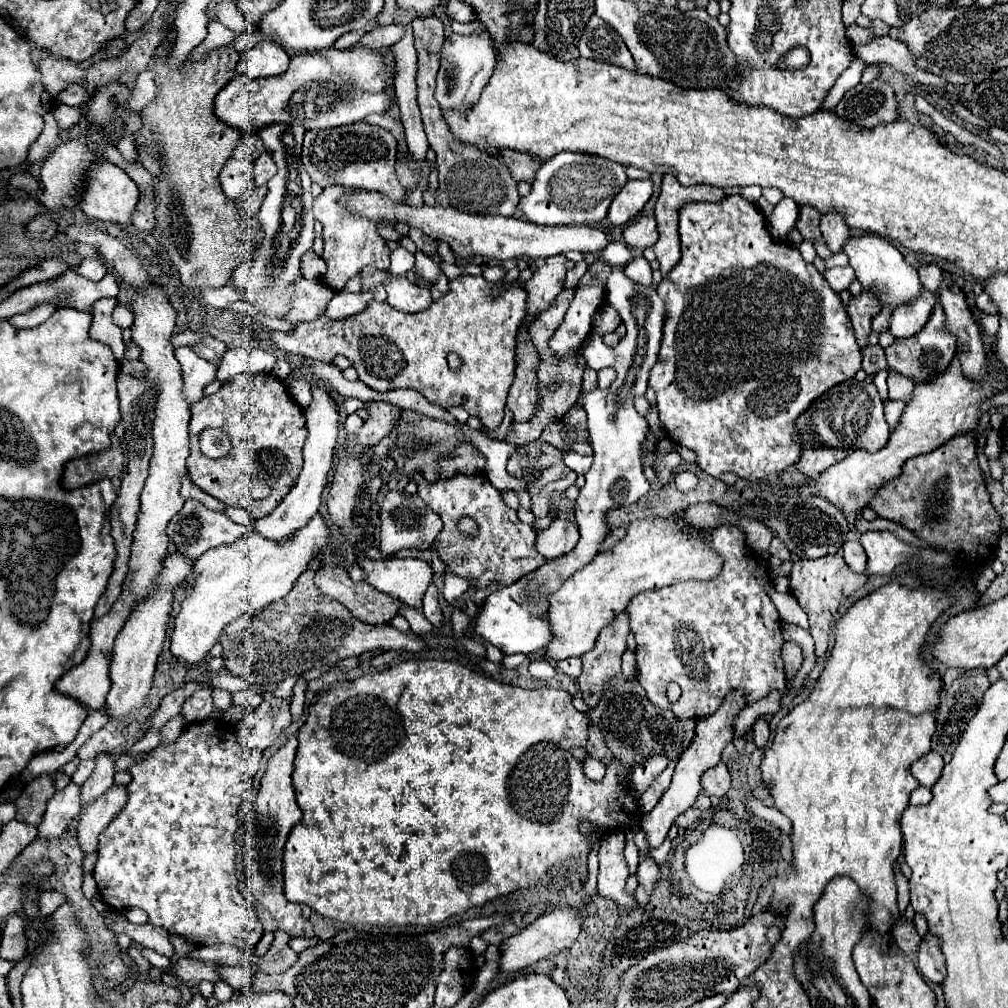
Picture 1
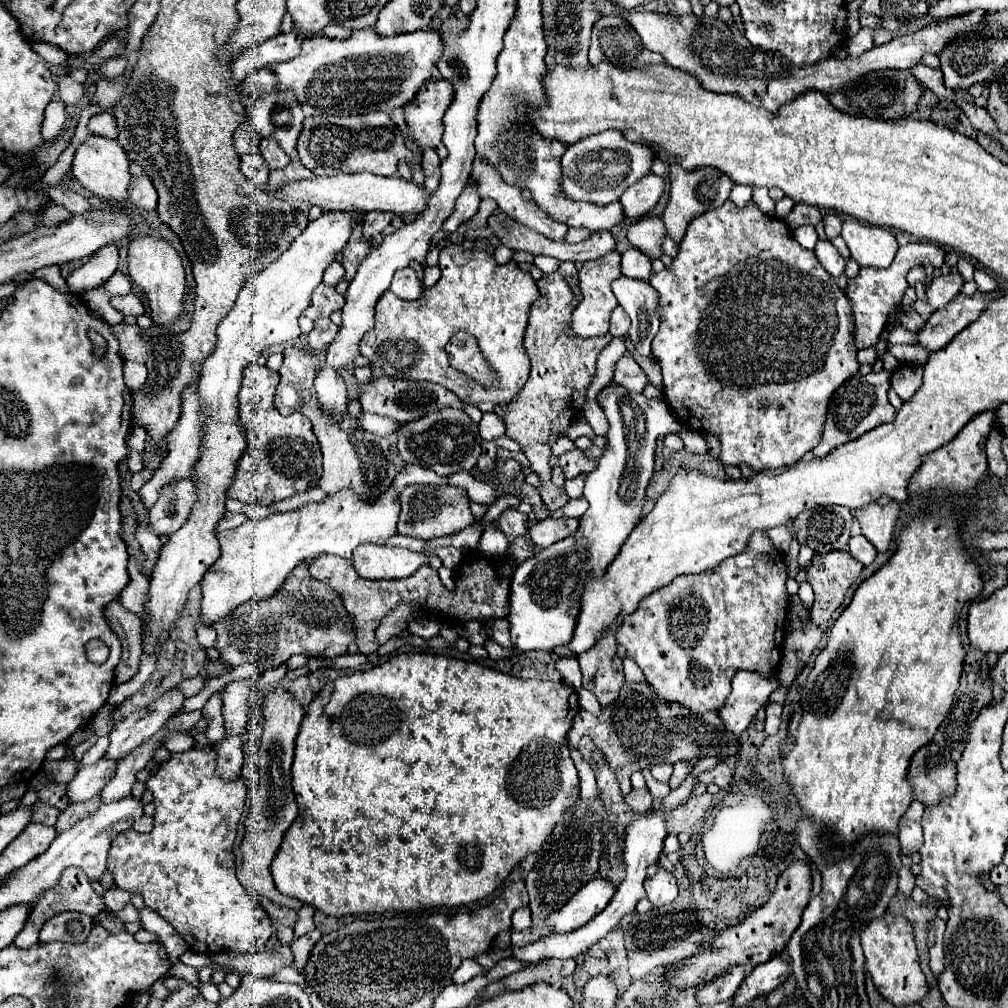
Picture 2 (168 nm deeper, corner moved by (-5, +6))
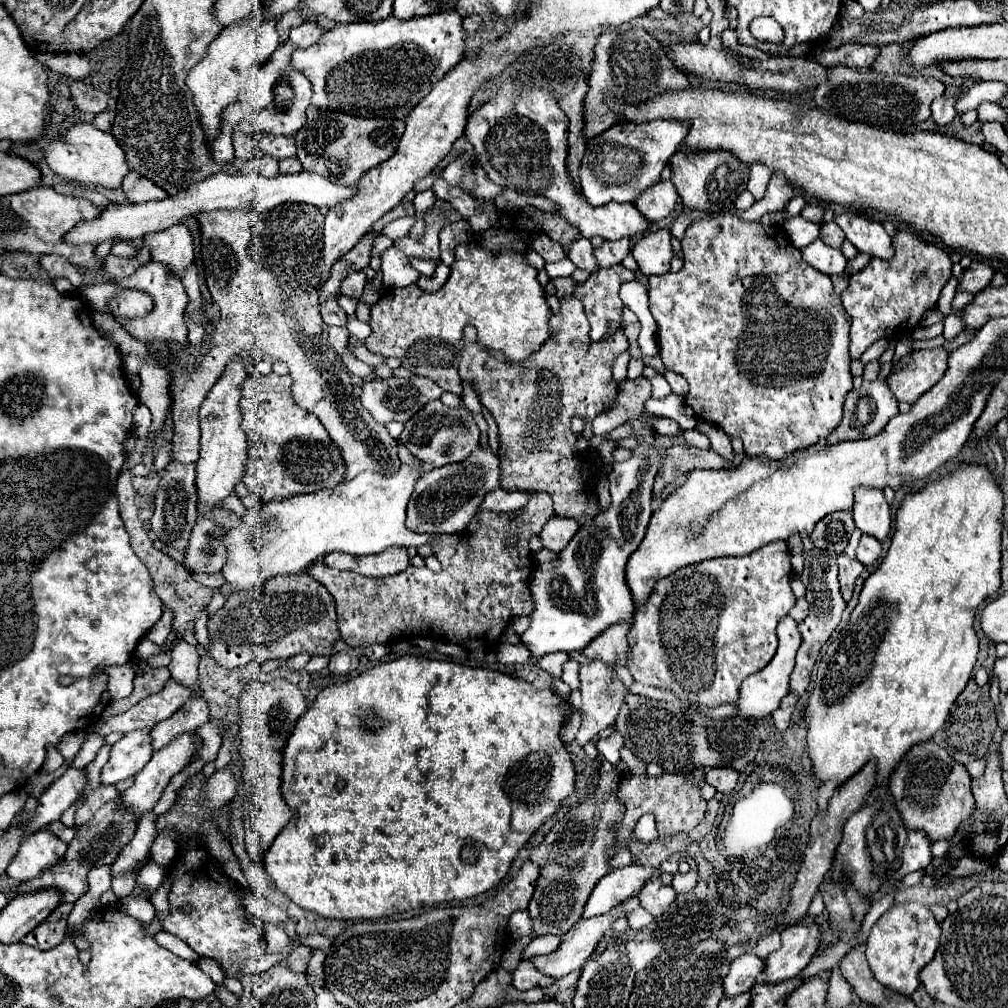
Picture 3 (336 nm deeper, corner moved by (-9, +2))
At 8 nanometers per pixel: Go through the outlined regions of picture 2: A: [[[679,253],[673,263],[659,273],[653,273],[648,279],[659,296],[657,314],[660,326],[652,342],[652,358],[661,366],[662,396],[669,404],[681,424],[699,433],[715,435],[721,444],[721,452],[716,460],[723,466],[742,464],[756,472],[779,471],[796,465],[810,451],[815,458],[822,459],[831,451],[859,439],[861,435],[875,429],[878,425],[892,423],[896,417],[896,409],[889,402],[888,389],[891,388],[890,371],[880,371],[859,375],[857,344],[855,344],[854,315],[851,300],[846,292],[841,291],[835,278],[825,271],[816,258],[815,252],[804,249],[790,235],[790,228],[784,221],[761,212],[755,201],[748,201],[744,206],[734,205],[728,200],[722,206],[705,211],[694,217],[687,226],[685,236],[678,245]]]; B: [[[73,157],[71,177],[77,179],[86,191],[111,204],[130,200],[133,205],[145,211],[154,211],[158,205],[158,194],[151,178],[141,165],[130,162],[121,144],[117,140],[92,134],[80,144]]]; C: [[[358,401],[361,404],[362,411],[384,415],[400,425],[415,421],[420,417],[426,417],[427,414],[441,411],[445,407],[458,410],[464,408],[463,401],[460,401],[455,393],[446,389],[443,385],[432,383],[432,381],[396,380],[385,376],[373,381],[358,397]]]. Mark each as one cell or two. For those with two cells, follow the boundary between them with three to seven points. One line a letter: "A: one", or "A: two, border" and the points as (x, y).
A: two, border (857, 374), (855, 373), (847, 378), (830, 396), (822, 425), (820, 441), (812, 450)
B: two, border (130, 162), (129, 171), (131, 177), (127, 190), (129, 199)
C: one

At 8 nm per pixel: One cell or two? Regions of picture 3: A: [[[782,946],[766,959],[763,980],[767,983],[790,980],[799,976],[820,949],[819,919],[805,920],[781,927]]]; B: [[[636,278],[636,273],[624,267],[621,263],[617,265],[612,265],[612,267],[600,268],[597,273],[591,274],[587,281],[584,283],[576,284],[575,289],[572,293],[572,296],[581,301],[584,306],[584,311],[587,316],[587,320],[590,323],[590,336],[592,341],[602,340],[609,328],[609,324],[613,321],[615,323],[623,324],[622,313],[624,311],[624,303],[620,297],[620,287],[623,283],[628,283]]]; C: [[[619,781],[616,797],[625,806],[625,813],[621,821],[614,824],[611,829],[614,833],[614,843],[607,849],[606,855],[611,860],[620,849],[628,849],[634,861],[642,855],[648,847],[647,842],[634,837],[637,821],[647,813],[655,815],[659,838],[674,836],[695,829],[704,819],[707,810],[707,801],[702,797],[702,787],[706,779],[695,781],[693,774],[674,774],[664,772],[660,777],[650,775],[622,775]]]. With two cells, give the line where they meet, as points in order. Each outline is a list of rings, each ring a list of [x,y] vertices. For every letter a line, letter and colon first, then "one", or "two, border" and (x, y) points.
A: one
B: one
C: one

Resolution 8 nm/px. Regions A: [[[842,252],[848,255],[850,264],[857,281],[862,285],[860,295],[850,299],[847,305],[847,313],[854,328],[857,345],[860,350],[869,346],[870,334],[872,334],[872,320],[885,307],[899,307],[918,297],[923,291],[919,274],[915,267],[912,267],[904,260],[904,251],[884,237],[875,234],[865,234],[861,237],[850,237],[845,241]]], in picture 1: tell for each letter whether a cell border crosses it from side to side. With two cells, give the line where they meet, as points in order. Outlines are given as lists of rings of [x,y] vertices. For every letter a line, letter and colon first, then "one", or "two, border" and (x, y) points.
A: two, border (863, 288), (868, 287), (883, 308)

